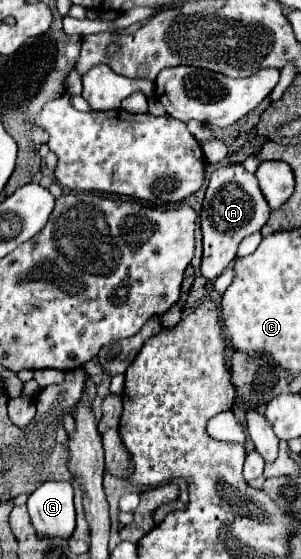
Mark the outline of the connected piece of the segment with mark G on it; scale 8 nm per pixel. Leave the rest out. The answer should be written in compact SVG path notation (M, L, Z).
M43 483L29 495L27 509L41 537L69 539L75 529L71 483Z

